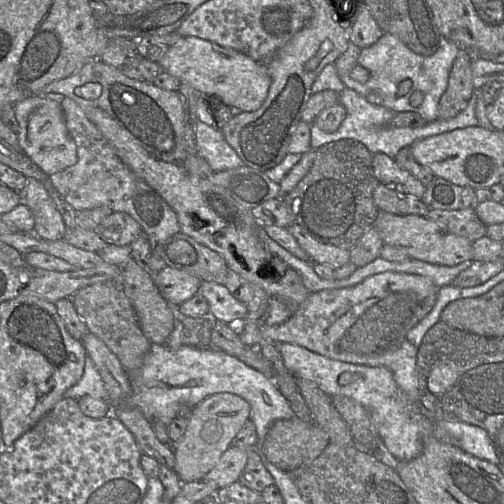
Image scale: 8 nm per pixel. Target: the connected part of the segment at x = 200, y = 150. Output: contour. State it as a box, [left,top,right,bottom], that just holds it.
[194,119,244,172]

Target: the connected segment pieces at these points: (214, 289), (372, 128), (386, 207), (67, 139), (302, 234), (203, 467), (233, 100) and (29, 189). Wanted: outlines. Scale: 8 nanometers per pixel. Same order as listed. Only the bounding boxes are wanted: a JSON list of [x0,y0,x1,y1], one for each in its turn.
[[198,281,248,329],[310,87,478,158],[373,182,430,216],[13,95,77,177],[287,222,350,268],[172,394,251,484],[158,37,271,112],[20,178,66,242]]

